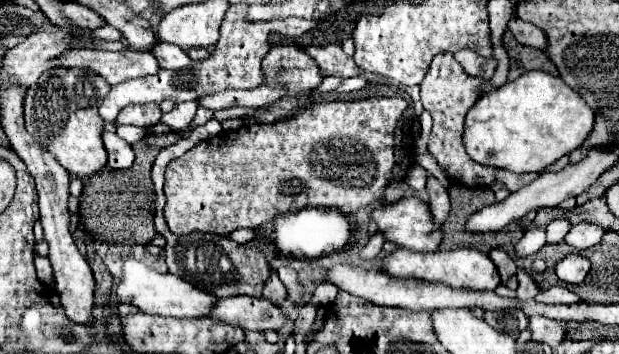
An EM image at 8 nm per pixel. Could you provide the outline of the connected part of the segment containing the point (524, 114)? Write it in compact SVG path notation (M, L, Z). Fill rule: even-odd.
M527 71L515 81L509 81L499 89L485 93L471 107L465 119L463 139L467 153L481 165L507 169L513 173L529 173L529 171L539 173L547 165L561 159L563 155L575 151L575 147L581 147L589 131L593 131L593 121L595 121L593 109L585 103L585 99L581 99L581 95L577 95L577 91L573 91L565 81L561 81L561 77L555 77L545 71Z

